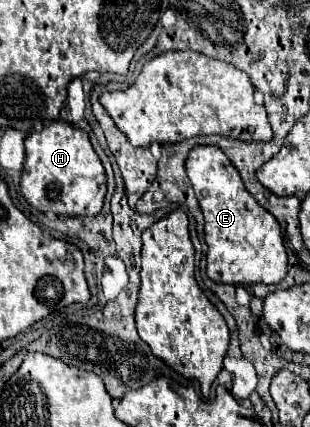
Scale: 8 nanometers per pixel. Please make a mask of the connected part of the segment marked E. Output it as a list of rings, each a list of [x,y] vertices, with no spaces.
[[[197,145],[197,147],[191,149],[185,167],[187,167],[187,177],[191,179],[193,189],[195,189],[195,197],[197,197],[197,201],[199,201],[201,209],[203,209],[203,215],[205,215],[205,243],[207,243],[207,247],[209,247],[209,249],[207,249],[207,275],[209,275],[213,281],[217,281],[217,283],[231,283],[231,285],[255,285],[255,283],[265,283],[265,285],[269,285],[269,283],[281,283],[281,281],[285,279],[285,275],[287,275],[287,251],[285,251],[285,247],[283,247],[283,237],[281,237],[279,223],[277,223],[277,219],[275,219],[267,209],[259,207],[259,203],[255,201],[255,197],[245,189],[245,183],[243,183],[239,171],[235,169],[235,165],[229,161],[229,157],[227,157],[219,147],[215,147],[215,145]]]

